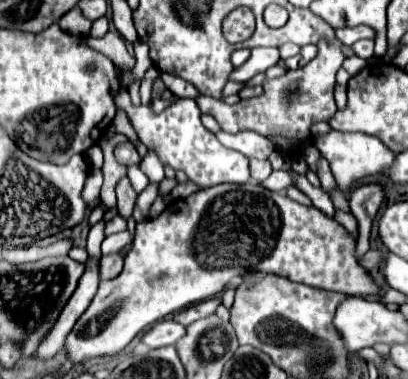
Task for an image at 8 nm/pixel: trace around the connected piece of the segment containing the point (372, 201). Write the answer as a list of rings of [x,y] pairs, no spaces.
[[[376,183],[358,187],[350,197],[352,215],[358,219],[358,225],[360,225],[358,247],[356,247],[358,257],[362,257],[370,249],[370,229],[382,201],[384,201],[384,187]]]

